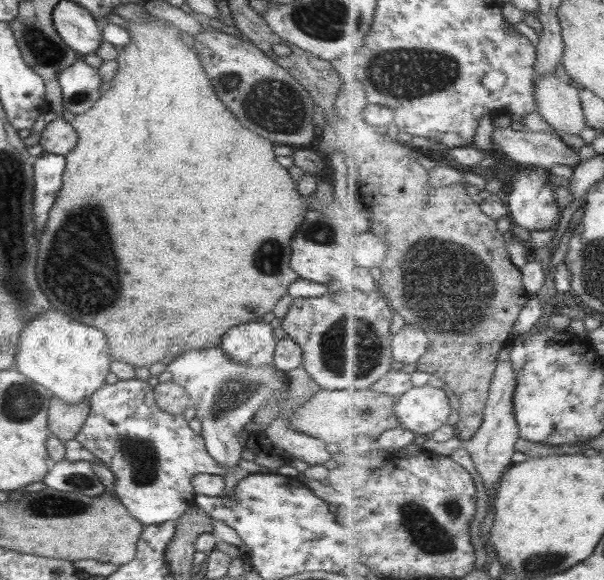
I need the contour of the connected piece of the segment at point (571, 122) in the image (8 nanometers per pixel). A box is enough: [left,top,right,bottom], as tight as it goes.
[535,72,588,136]

